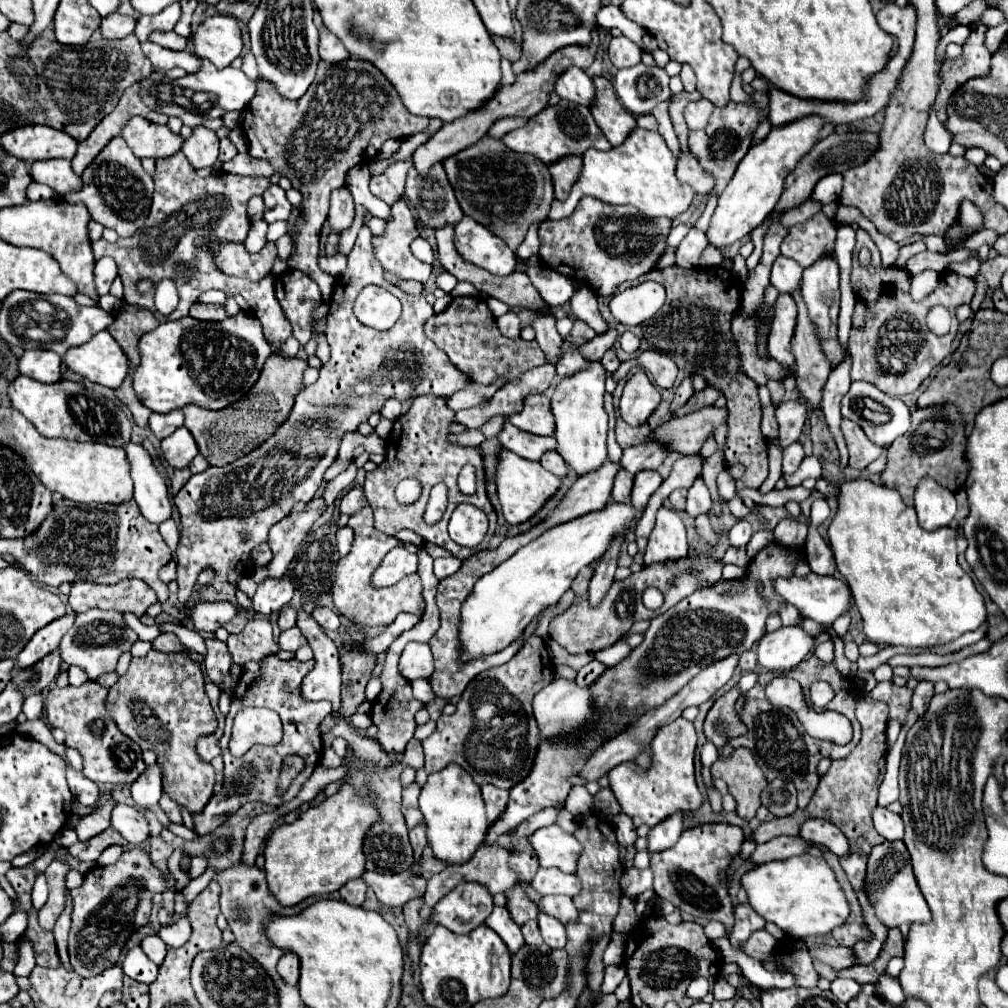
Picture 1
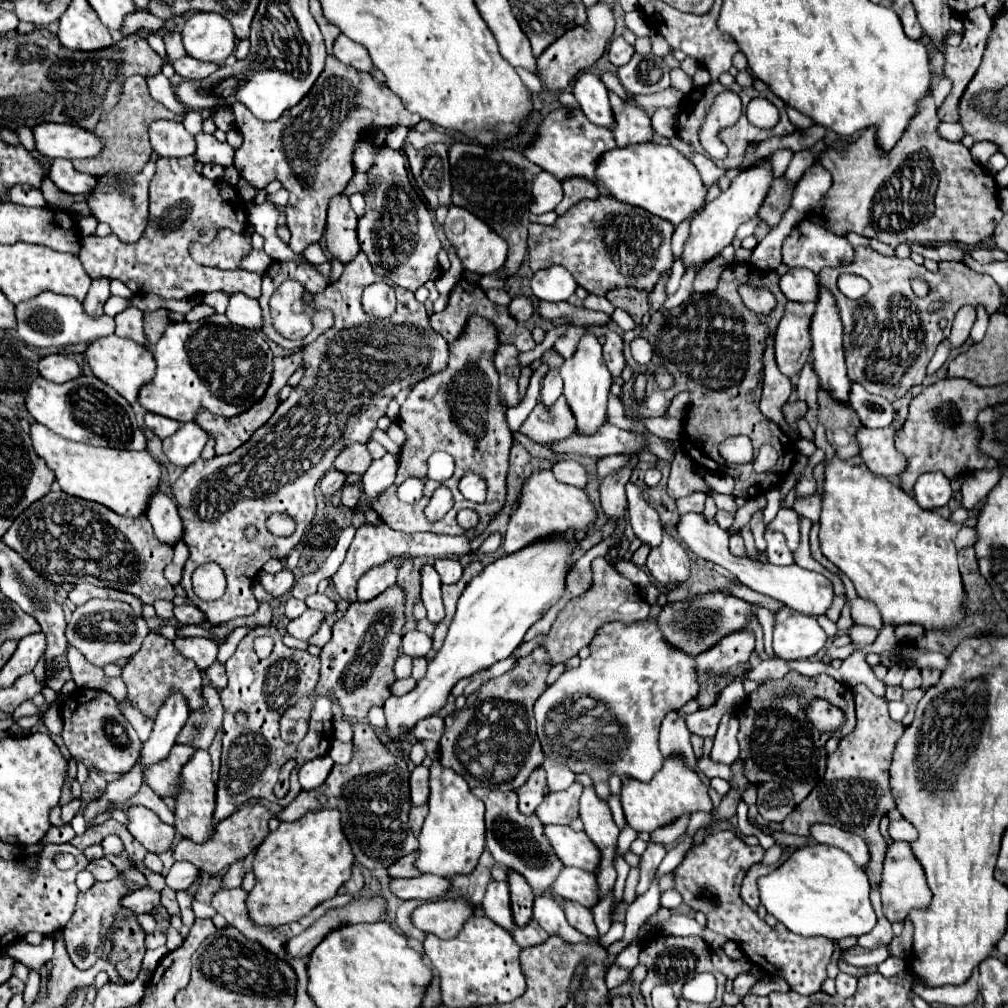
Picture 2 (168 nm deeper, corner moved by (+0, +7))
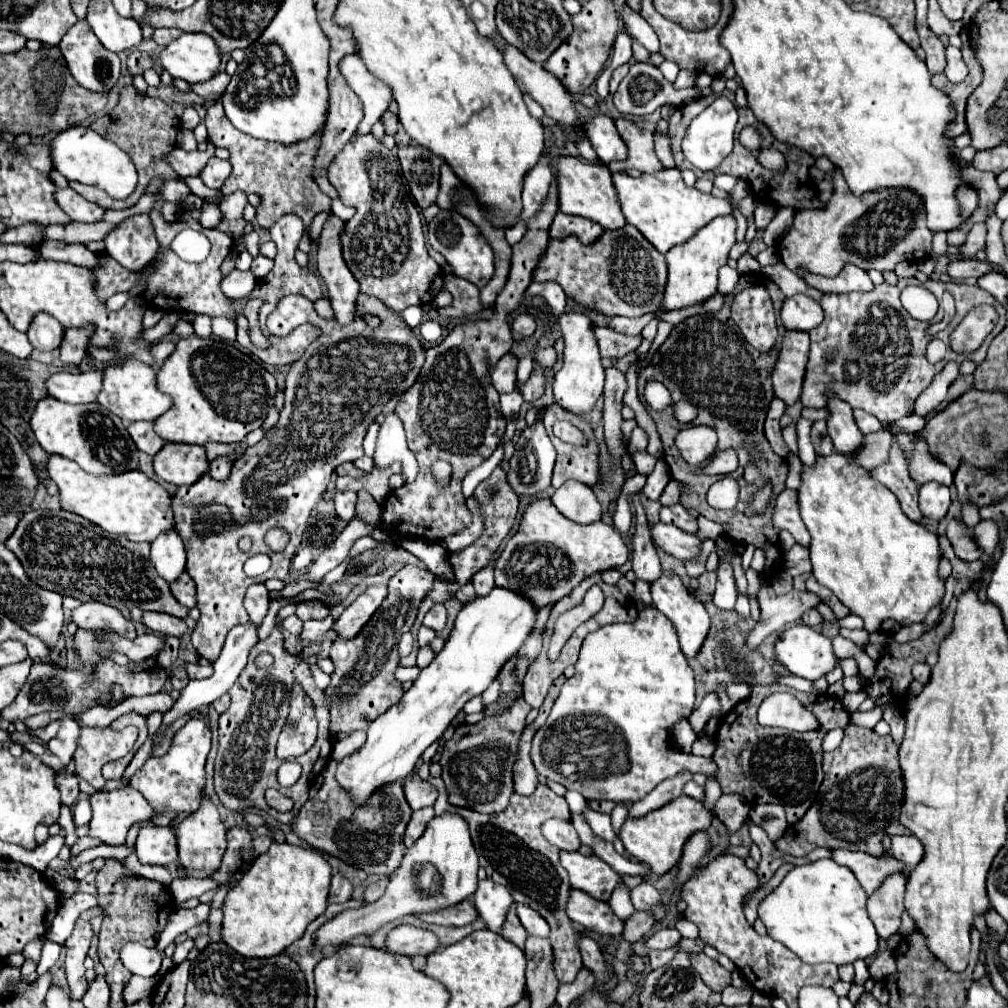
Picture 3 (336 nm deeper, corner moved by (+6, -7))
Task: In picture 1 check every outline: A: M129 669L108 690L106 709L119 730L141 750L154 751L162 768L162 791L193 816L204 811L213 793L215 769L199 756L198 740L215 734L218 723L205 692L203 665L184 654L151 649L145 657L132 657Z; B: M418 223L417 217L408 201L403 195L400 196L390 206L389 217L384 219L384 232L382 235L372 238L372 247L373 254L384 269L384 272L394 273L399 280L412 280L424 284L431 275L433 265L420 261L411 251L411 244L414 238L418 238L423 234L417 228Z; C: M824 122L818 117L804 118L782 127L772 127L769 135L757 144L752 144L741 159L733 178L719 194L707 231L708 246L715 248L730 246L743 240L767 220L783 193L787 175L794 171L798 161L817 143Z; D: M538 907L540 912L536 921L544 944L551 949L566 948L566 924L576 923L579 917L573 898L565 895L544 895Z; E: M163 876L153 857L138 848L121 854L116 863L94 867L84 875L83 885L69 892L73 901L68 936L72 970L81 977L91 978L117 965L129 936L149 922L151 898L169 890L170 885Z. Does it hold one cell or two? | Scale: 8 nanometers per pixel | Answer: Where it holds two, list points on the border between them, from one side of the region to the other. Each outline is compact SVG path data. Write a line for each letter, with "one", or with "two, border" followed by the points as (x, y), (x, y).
A: one
B: one
C: one
D: two, border (540, 912), (558, 918), (565, 925)
E: one

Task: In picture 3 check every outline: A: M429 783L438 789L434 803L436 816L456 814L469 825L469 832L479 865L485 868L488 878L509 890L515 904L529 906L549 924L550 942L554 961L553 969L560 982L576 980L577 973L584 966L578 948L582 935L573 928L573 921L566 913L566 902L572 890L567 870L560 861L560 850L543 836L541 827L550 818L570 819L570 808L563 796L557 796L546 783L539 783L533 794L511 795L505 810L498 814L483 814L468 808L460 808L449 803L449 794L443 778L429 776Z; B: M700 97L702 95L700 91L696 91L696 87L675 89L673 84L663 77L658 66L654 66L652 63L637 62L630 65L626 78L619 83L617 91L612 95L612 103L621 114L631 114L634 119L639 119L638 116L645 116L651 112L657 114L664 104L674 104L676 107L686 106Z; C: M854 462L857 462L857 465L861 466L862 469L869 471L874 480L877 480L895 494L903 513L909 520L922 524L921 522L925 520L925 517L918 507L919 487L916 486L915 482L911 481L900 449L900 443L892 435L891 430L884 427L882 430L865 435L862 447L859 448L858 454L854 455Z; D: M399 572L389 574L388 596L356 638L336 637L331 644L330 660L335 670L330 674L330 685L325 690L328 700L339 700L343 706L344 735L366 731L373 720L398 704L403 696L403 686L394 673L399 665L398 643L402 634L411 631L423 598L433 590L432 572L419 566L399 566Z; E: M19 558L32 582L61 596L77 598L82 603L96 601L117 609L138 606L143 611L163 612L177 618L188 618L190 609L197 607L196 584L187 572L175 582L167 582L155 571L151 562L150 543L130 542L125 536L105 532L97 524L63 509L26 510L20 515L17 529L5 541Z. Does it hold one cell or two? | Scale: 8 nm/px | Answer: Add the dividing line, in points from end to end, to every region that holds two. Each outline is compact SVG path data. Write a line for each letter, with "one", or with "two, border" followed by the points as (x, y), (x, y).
A: one
B: one
C: two, border (893, 436), (889, 447), (888, 459), (870, 472)
D: one
E: two, border (170, 582), (169, 589), (171, 593), (183, 605), (190, 608)

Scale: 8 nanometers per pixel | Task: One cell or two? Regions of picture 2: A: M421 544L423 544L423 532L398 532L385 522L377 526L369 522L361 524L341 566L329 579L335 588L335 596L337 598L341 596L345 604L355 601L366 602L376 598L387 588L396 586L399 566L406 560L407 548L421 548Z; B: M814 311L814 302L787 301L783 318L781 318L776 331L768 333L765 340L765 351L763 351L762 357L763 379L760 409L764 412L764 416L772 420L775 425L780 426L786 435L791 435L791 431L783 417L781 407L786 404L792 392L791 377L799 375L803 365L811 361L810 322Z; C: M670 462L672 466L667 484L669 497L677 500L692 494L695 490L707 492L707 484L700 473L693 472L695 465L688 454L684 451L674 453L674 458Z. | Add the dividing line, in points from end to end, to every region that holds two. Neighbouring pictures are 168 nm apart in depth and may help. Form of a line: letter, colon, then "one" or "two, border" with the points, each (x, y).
A: two, border (405, 556), (395, 554), (372, 566), (357, 581), (358, 600)
B: two, border (774, 333), (773, 355), (776, 366), (790, 379)
C: one

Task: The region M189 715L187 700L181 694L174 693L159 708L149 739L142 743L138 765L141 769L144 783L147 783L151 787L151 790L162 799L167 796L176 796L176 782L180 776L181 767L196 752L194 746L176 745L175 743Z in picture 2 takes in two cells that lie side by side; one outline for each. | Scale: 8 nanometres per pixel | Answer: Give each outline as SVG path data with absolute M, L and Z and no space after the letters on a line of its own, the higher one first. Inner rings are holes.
M174 693L164 701L158 710L149 739L142 743L138 760L142 775L154 764L166 760L189 715L187 700L181 694Z
M178 744L160 764L154 764L153 767L143 775L144 783L151 787L151 790L162 799L167 796L176 796L176 782L181 773L181 767L191 759L196 752L194 746Z

